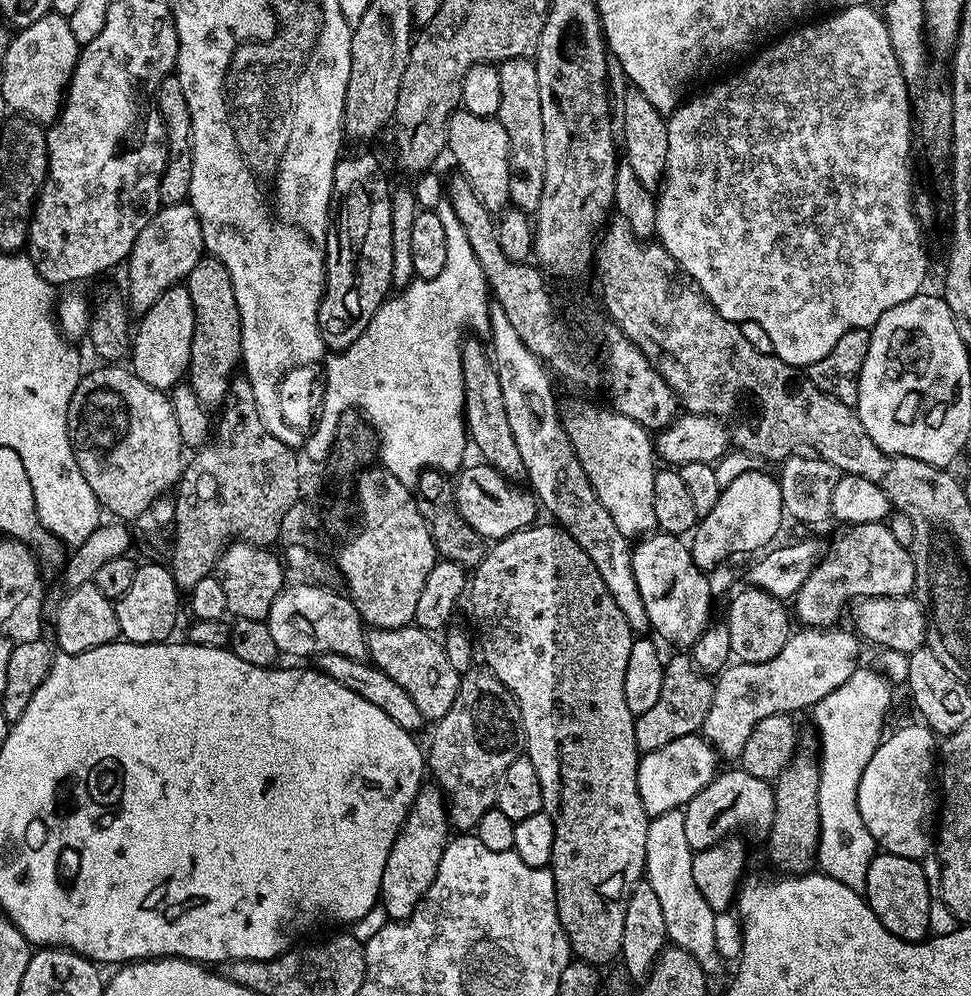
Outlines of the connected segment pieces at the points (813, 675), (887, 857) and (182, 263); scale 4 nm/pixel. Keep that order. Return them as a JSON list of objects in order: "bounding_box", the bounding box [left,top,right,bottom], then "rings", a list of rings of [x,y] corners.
[{"bounding_box":[702,626,862,762],"rings":[[[804,626],[799,630],[801,632],[793,631],[789,635],[786,646],[782,646],[770,662],[732,662],[715,677],[714,698],[710,702],[710,712],[706,714],[702,735],[723,759],[725,756],[732,760],[728,762],[739,761],[746,738],[750,738],[750,730],[754,730],[762,718],[779,712],[797,714],[803,708],[813,709],[826,694],[846,682],[861,663],[862,644],[851,631],[843,632],[840,626]]]},{"bounding_box":[862,850,930,942],"rings":[[[885,850],[877,851],[870,862],[862,895],[868,901],[870,910],[874,910],[878,922],[882,922],[890,934],[913,942],[929,935],[930,886],[926,886],[924,865],[920,860],[911,860]]]},{"bounding_box":[126,202,205,314],"rings":[[[185,202],[183,204],[165,204],[160,207],[154,214],[154,218],[150,218],[150,222],[146,222],[146,227],[138,234],[138,238],[134,238],[134,246],[130,250],[126,261],[129,296],[127,296],[127,299],[130,304],[130,299],[132,299],[133,305],[131,304],[131,307],[133,309],[136,307],[137,313],[140,314],[147,312],[150,306],[154,306],[154,302],[158,302],[158,298],[163,292],[187,281],[190,270],[194,270],[194,266],[198,266],[198,262],[203,255],[205,255],[205,251],[204,239],[202,238],[202,222],[191,204]]]}]

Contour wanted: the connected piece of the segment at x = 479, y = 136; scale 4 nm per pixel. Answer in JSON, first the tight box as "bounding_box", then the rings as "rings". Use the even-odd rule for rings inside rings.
{"bounding_box":[447,110,512,214],"rings":[[[457,110],[448,120],[447,151],[452,151],[456,159],[459,175],[464,176],[474,190],[474,194],[493,214],[500,214],[509,207],[512,199],[510,192],[510,138],[506,129],[498,119],[486,116],[480,117],[465,110]]]}

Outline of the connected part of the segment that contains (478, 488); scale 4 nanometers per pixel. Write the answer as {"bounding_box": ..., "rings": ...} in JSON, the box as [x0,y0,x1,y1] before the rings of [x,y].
{"bounding_box":[454,462,538,541],"rings":[[[477,462],[473,468],[467,468],[465,467],[454,480],[456,508],[462,518],[466,518],[466,522],[470,522],[470,526],[474,526],[474,530],[478,530],[478,534],[483,536],[485,541],[501,540],[537,523],[538,501],[531,491],[523,487],[520,489],[519,483],[509,480],[497,468],[483,462]]]}

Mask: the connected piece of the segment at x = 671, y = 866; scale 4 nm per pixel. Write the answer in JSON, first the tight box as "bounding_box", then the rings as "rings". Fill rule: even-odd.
{"bounding_box":[644,811,720,978],"rings":[[[683,811],[667,812],[653,816],[646,830],[646,862],[644,870],[646,883],[654,886],[662,915],[666,921],[668,939],[677,948],[692,954],[708,978],[720,972],[720,956],[716,953],[716,920],[718,914],[702,898],[698,886],[694,886],[692,857],[694,853],[690,842],[686,842],[686,822]]]}

